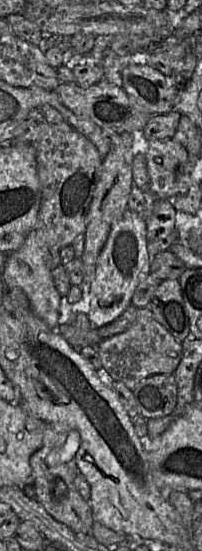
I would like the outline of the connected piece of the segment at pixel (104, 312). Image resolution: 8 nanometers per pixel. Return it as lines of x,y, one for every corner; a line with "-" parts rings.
126,210
112,226
107,241
97,260
94,278
90,285
88,317
97,329
115,321
131,305
139,283
150,274
150,257
147,251
146,224
138,213

